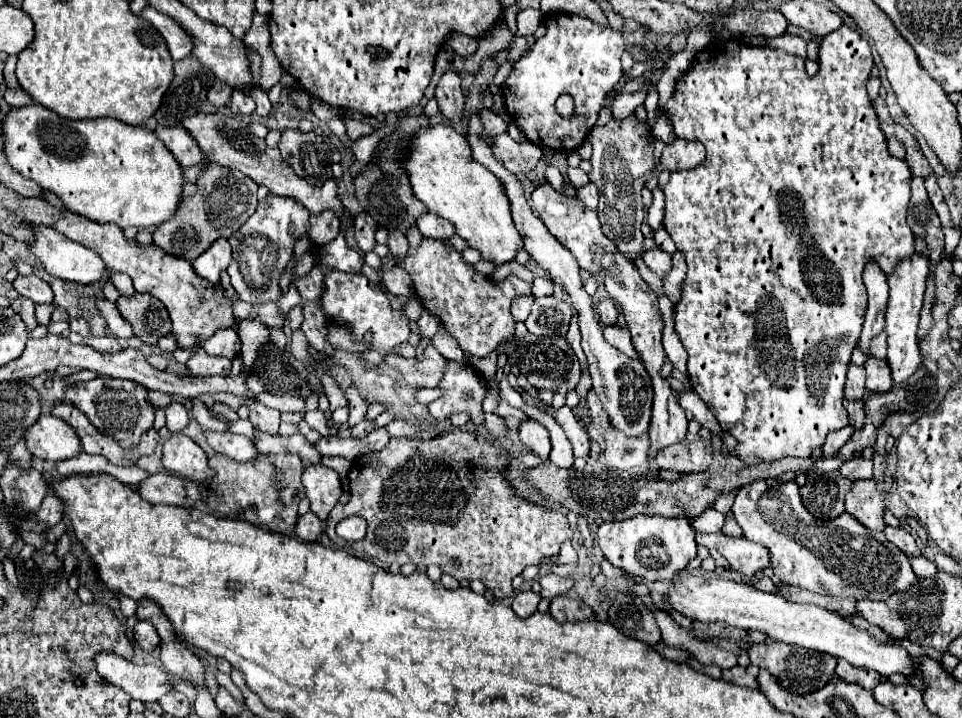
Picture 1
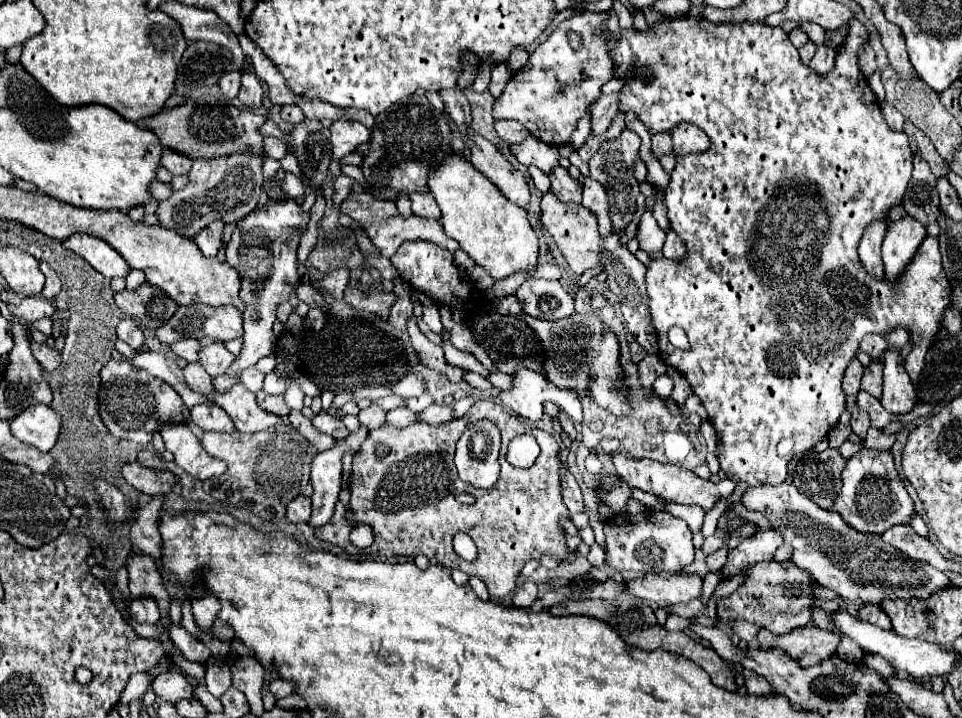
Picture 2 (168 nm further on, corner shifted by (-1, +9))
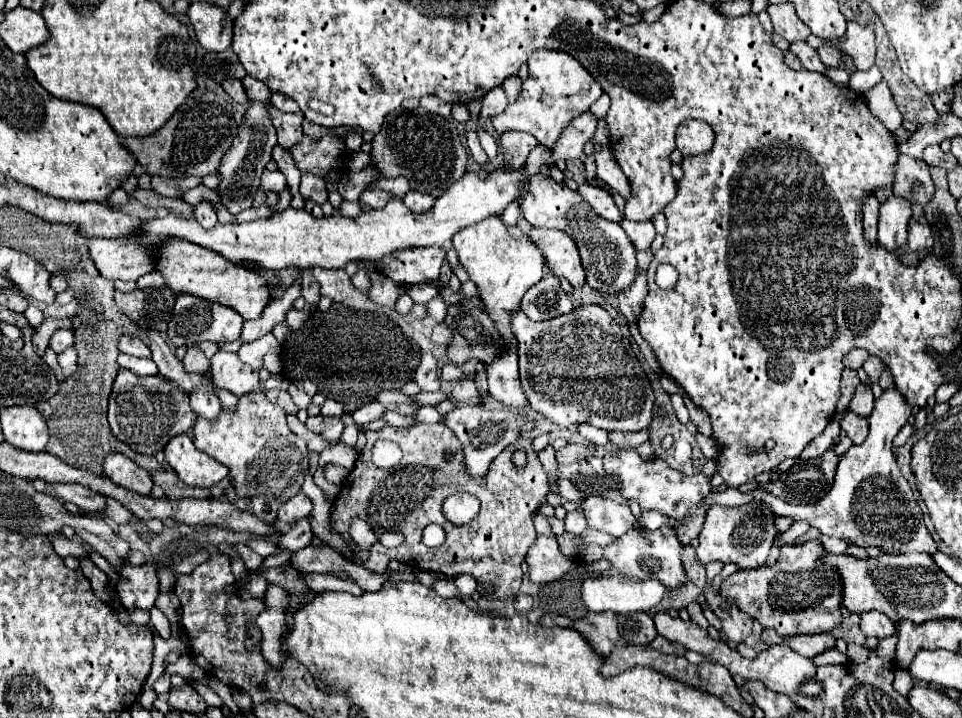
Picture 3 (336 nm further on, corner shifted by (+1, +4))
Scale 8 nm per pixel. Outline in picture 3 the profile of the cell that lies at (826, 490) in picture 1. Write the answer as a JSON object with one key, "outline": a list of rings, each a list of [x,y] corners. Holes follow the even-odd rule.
{"outline":[[[833,449],[825,451],[817,459],[793,459],[793,465],[785,469],[777,481],[763,485],[765,491],[791,505],[811,505],[823,499],[833,487],[839,457]]]}

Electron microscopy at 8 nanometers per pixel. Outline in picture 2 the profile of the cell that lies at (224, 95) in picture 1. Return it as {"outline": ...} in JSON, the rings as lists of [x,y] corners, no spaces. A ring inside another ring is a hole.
{"outline":[[[227,72],[227,74],[221,76],[219,88],[223,90],[225,96],[229,96],[229,98],[237,96],[237,92],[239,92],[239,78],[241,78],[239,72]]]}

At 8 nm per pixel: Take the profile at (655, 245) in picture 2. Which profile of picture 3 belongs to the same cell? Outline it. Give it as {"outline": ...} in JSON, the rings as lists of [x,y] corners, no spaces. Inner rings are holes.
{"outline":[[[623,219],[621,227],[625,229],[625,233],[629,235],[631,243],[635,245],[637,251],[647,251],[655,239],[655,227],[651,221],[643,221],[643,223],[633,223]]]}

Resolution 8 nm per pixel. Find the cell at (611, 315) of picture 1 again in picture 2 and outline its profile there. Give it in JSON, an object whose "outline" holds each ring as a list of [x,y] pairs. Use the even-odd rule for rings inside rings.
{"outline":[[[597,298],[591,300],[591,310],[585,314],[573,312],[571,316],[555,322],[537,320],[525,314],[523,310],[515,314],[515,318],[527,322],[527,326],[535,332],[537,340],[541,342],[541,348],[545,352],[545,366],[543,374],[545,378],[555,384],[557,388],[567,388],[579,396],[587,390],[591,400],[597,402],[601,408],[609,410],[615,416],[629,416],[631,404],[627,402],[627,386],[623,382],[625,374],[619,364],[619,340],[615,332],[611,332],[607,326],[599,320],[601,302]],[[553,364],[553,366],[551,366]]]}

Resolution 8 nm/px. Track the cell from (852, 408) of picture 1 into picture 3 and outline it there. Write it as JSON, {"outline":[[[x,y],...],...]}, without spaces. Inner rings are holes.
{"outline":[[[849,411],[845,415],[845,419],[841,421],[841,431],[845,431],[845,435],[855,443],[861,445],[867,439],[869,433],[869,423],[865,417],[861,415],[853,415],[853,411]]]}

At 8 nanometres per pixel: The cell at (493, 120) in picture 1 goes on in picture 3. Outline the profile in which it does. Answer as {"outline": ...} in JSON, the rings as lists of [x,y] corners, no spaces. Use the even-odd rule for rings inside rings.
{"outline":[[[505,131],[499,139],[503,157],[505,157],[505,167],[509,171],[519,171],[525,167],[525,161],[531,153],[531,149],[537,145],[537,139],[529,133],[517,133],[517,131]]]}

